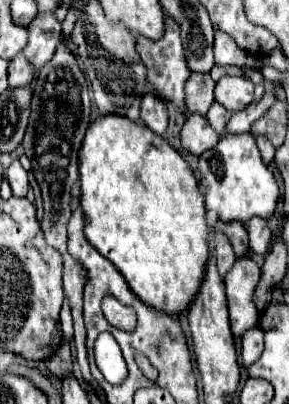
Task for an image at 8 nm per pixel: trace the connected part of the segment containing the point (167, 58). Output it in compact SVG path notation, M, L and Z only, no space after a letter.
M166 17L166 31L164 31L164 37L160 41L150 41L150 39L138 37L136 51L148 69L148 83L164 97L164 101L168 105L174 105L182 113L186 113L184 111L184 83L190 77L190 69L188 69L186 59L184 59L182 41L180 41L180 27L176 25L176 21Z

